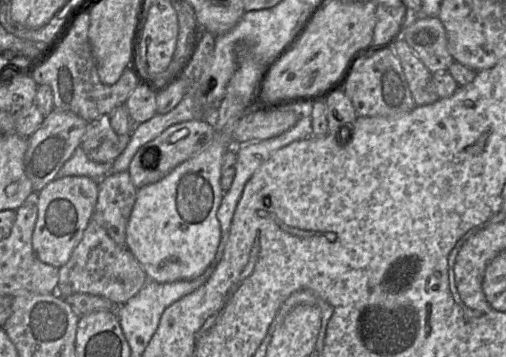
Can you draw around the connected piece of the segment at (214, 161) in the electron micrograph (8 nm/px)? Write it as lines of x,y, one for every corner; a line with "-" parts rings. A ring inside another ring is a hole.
238,41
235,44
234,57
236,70
226,86
224,98
216,109
214,134
209,147
175,167
161,180
137,189
136,200
126,227
126,247
135,255
150,280
161,283
193,280
213,267
221,240
217,212
223,198
220,183
223,157
227,150
235,147
233,131
242,118
243,109
252,97
263,68
245,42

